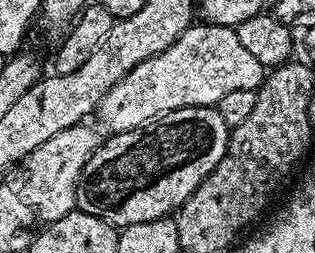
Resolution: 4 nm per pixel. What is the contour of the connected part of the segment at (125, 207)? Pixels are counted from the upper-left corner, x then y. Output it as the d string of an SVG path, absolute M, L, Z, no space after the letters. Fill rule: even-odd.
M216 107L174 109L140 127L109 134L82 169L75 210L90 213L117 229L171 216L171 211L192 199L194 189L222 161L229 134Z

